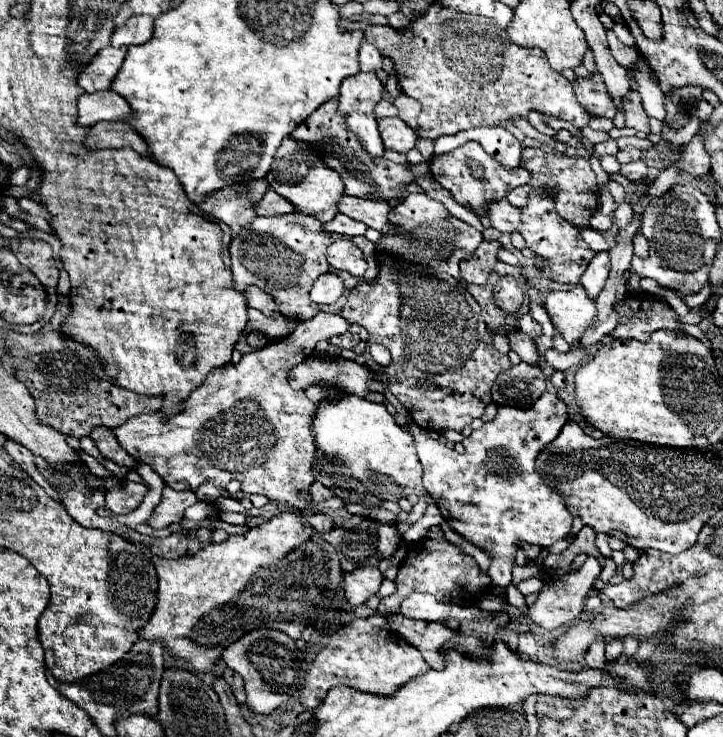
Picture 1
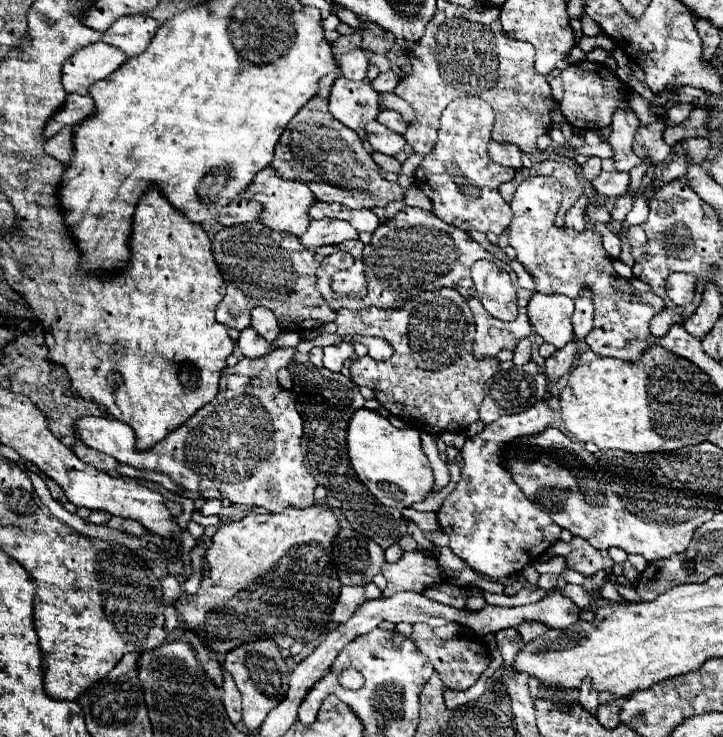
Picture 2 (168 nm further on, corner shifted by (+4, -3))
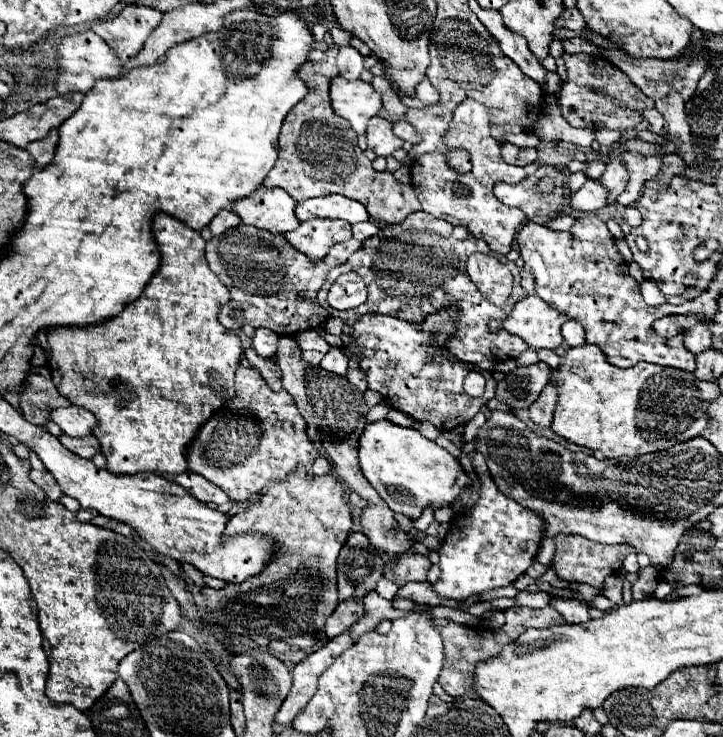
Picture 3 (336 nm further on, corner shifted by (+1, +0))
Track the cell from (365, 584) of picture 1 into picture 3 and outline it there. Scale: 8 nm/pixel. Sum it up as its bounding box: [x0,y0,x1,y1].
[325,599,363,639]

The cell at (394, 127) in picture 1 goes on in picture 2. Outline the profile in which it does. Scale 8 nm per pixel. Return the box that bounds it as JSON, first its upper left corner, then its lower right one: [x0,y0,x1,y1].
[366,120,406,156]

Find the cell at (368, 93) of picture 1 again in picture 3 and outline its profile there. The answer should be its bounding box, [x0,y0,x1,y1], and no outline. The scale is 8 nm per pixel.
[329,75,381,135]

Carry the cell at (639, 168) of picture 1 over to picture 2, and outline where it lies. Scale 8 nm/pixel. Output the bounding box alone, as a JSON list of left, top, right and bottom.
[592,170,630,198]

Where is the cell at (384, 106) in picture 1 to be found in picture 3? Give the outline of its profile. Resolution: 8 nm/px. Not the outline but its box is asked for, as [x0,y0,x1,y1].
[393,121,421,145]

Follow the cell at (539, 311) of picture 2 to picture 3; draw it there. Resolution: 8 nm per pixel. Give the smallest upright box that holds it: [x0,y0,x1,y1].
[503,295,567,349]

